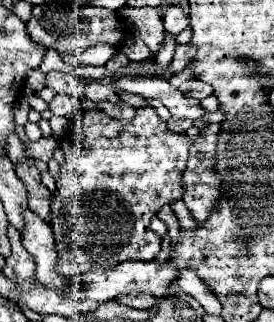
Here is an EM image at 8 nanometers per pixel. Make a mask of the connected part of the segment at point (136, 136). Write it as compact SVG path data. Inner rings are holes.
M82 107L76 111L74 117L74 131L70 137L66 137L62 141L62 149L66 153L66 163L60 167L62 177L60 177L60 185L54 193L54 203L52 203L52 229L54 229L54 239L56 239L56 249L60 253L60 263L58 263L58 271L62 275L80 275L80 273L88 273L88 271L96 271L96 269L110 269L116 267L122 261L154 261L162 249L162 239L150 229L150 219L164 207L170 205L176 199L182 199L184 193L184 171L186 171L186 161L188 161L188 153L190 153L190 145L192 139L186 133L174 133L166 127L166 121L162 121L156 113L154 107L140 107L134 115L134 119L130 121L118 121L118 119L110 119L108 123L104 123L104 115L98 113L86 113L90 109Z

